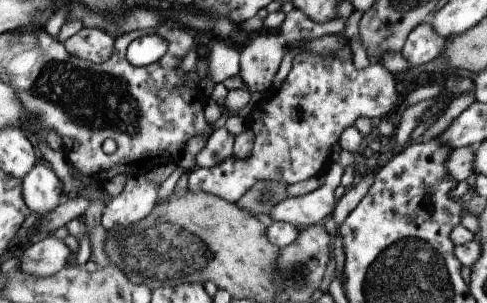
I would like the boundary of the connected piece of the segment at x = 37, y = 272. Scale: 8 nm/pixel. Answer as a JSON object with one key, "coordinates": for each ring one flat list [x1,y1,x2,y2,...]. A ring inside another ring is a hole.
{"coordinates":[[43,235,34,238,32,245,20,253,18,268,26,275,47,277,63,269,72,254,62,239]]}

